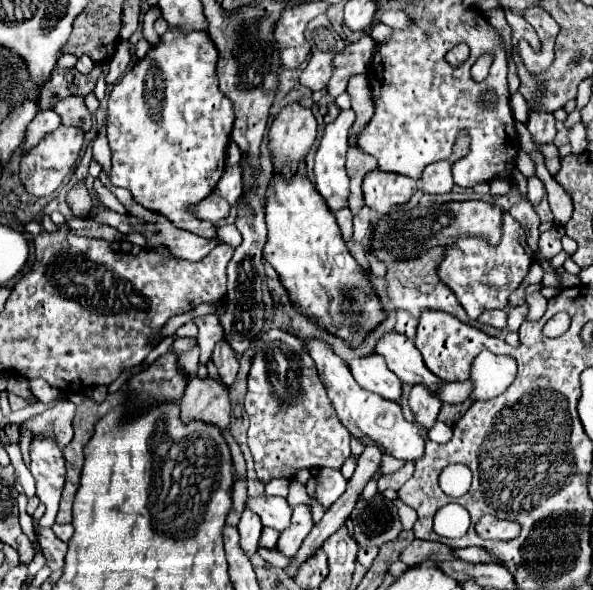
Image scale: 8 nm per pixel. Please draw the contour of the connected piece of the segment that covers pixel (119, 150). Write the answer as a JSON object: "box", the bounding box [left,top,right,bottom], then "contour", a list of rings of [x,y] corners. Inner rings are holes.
{"box":[106,27,234,239],"contour":[[[168,27],[168,31],[160,35],[160,41],[150,47],[146,57],[142,57],[118,83],[114,83],[108,97],[106,127],[112,149],[112,185],[128,189],[146,209],[164,213],[178,229],[186,229],[208,239],[216,235],[216,227],[194,219],[188,209],[216,189],[216,183],[226,167],[226,145],[230,141],[234,111],[232,101],[218,87],[220,81],[216,75],[216,63],[218,53],[208,35],[202,31],[182,33],[182,29]]]}

